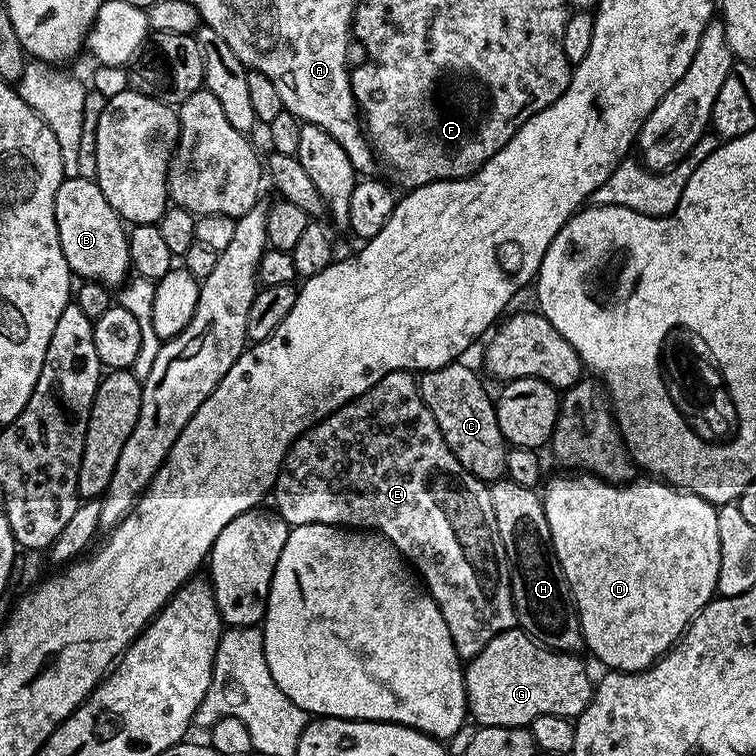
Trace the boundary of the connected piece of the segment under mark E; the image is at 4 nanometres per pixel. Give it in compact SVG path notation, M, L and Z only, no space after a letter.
M391 372L386 374L386 378L382 378L382 382L378 382L370 390L366 390L366 394L354 398L346 406L330 413L324 420L319 420L314 427L307 428L289 446L280 467L280 473L276 475L274 511L292 528L307 524L335 524L342 528L378 532L385 536L418 573L424 587L427 588L436 605L442 610L442 618L446 618L446 626L450 630L450 638L454 638L457 654L460 655L461 661L467 662L484 649L486 642L490 642L490 638L494 638L499 632L505 632L508 628L517 627L516 607L512 605L512 574L508 570L508 559L504 553L502 538L498 538L494 506L490 506L488 489L489 485L474 474L470 474L470 470L466 470L462 466L462 462L458 462L458 458L454 458L450 446L446 446L446 442L438 430L438 422L434 422L434 414L430 414L426 402L420 396L417 377L410 372Z

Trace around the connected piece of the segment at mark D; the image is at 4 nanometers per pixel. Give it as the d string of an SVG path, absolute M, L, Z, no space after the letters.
M591 474L560 475L564 476L556 476L548 485L543 485L542 503L546 522L550 522L550 538L556 557L566 574L566 582L576 603L576 611L580 613L580 632L584 636L587 651L592 651L605 664L605 669L617 672L642 672L655 664L684 635L688 623L717 595L716 583L720 565L717 505L698 498L698 494L685 492L683 488L673 488L660 478L636 478L627 484L611 484L609 480L601 480L600 477Z

